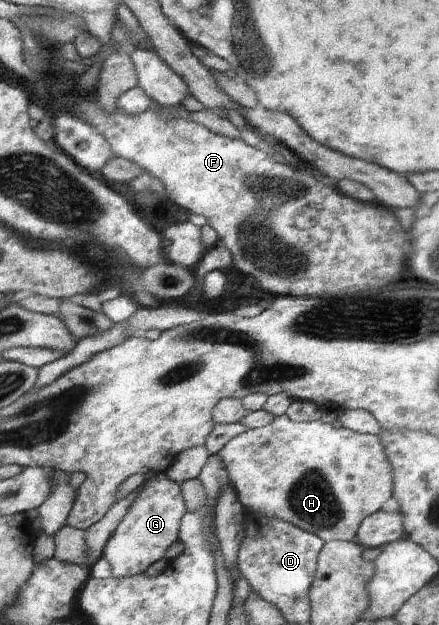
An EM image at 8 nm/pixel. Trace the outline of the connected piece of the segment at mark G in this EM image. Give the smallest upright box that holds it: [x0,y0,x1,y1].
[102,471,187,577]

